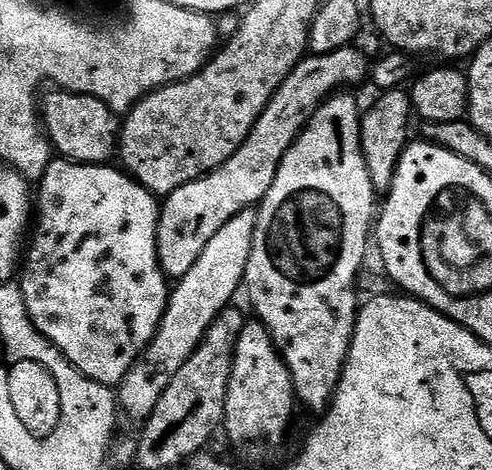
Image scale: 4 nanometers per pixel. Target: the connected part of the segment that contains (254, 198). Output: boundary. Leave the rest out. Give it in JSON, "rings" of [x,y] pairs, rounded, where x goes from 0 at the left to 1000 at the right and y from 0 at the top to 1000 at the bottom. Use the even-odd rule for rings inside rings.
{"rings":[[[715,98],[677,115],[626,117],[610,128],[575,181],[559,194],[559,206],[528,243],[500,302],[441,362],[352,404],[329,428],[319,540],[323,564],[341,591],[360,600],[384,583],[384,574],[392,574],[392,557],[409,549],[409,532],[425,523],[433,498],[441,498],[441,489],[449,489],[465,464],[482,464],[482,455],[500,443],[518,443],[535,432],[539,413],[547,413],[547,396],[555,396],[555,379],[563,379],[563,362],[579,328],[654,221],[691,191],[711,189],[705,187],[711,179],[730,179],[748,168],[750,128],[746,136],[744,123],[726,104]]]}

